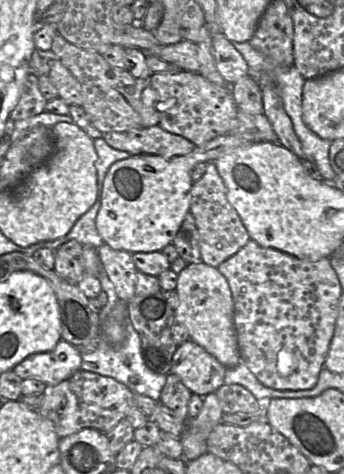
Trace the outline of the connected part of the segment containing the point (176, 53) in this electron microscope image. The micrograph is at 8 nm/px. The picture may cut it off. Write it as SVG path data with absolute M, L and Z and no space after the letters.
M181 40L178 43L163 45L158 44L148 50L142 51L145 56L158 57L168 63L178 66L182 71L198 73L198 47L188 40Z

